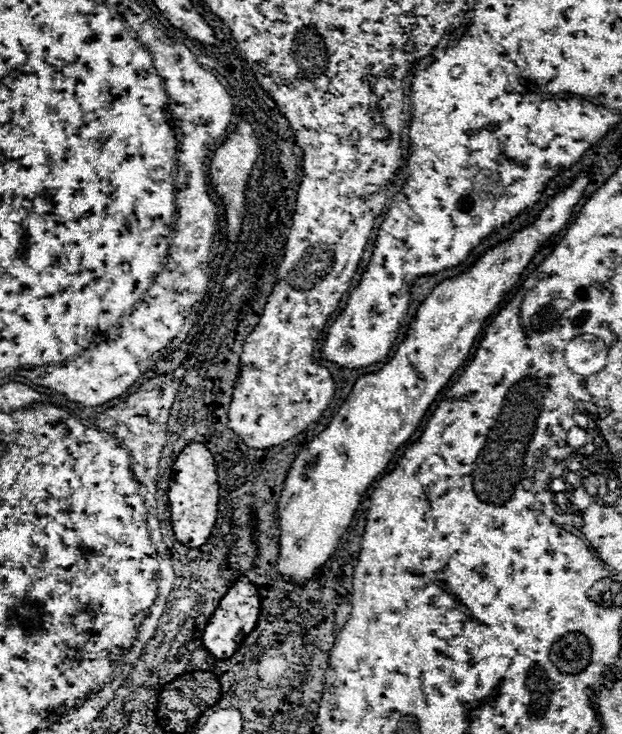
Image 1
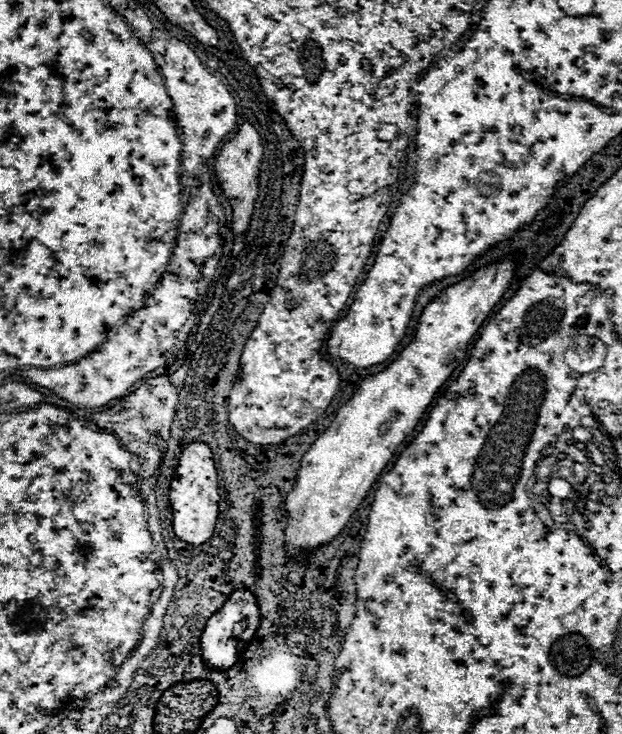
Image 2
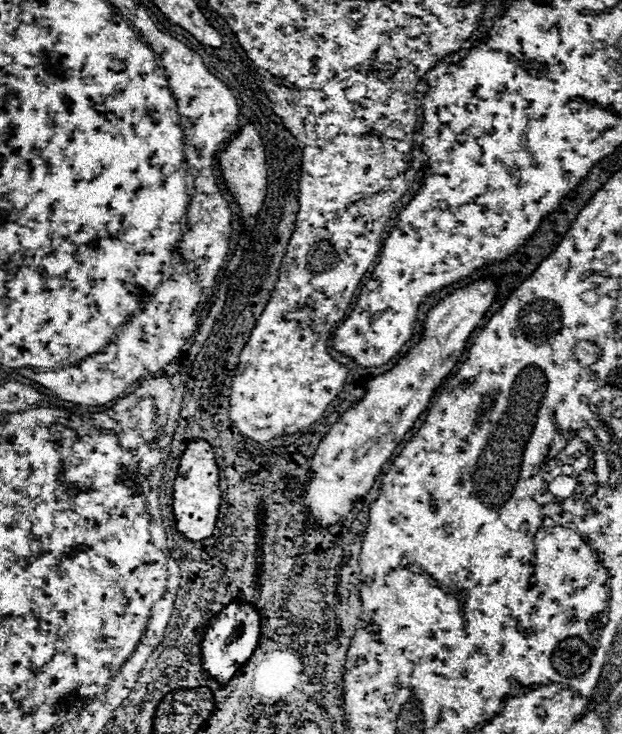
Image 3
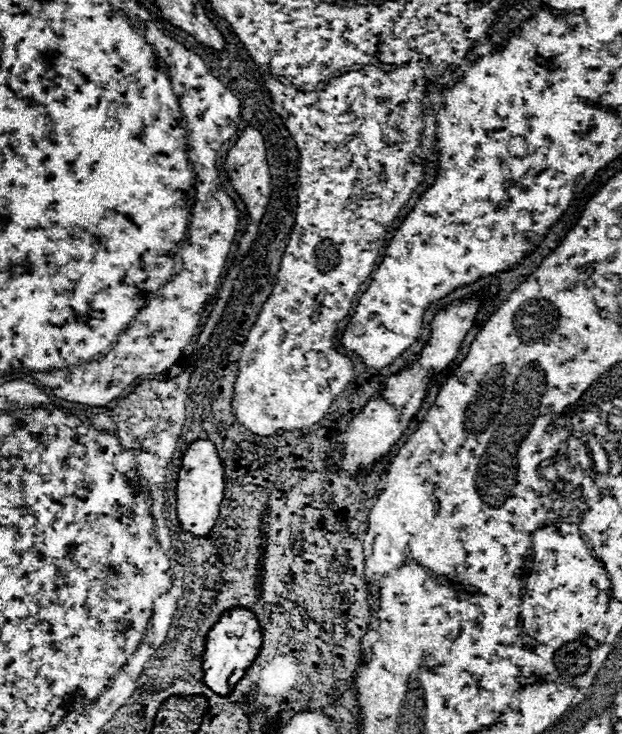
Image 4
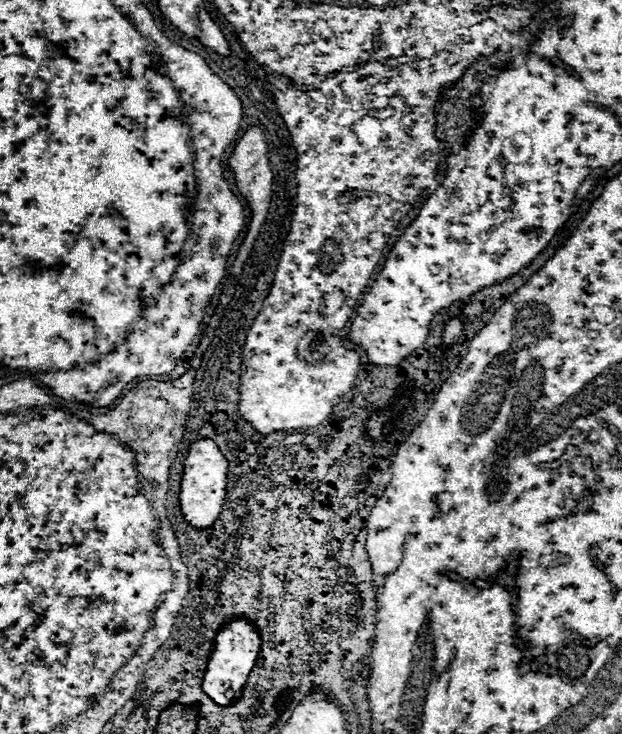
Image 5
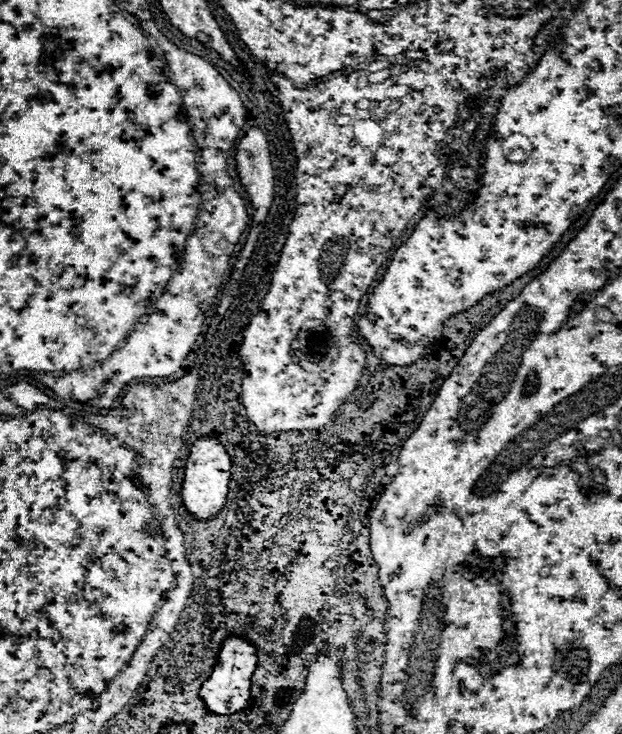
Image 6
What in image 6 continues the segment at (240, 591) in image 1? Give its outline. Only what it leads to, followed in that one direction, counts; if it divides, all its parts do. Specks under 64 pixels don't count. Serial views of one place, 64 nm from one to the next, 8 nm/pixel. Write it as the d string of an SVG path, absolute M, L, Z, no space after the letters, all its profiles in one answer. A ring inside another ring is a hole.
M230 634L222 642L222 650L218 654L218 660L214 664L214 670L212 670L210 678L200 688L200 696L204 698L206 706L212 712L218 712L218 714L232 714L232 712L238 712L238 710L246 708L248 698L250 698L250 678L254 674L256 662L258 662L256 646L250 644L246 636Z

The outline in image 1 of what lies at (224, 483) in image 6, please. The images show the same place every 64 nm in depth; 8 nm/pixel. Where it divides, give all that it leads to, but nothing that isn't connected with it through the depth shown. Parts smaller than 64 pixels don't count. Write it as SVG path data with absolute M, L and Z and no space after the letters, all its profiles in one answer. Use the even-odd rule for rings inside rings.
M198 442L188 444L172 466L172 482L170 482L170 492L168 492L172 526L174 526L174 534L178 542L182 542L188 548L198 548L208 540L216 524L218 490L220 490L218 474L216 474L216 466L214 466L214 458L210 450Z

